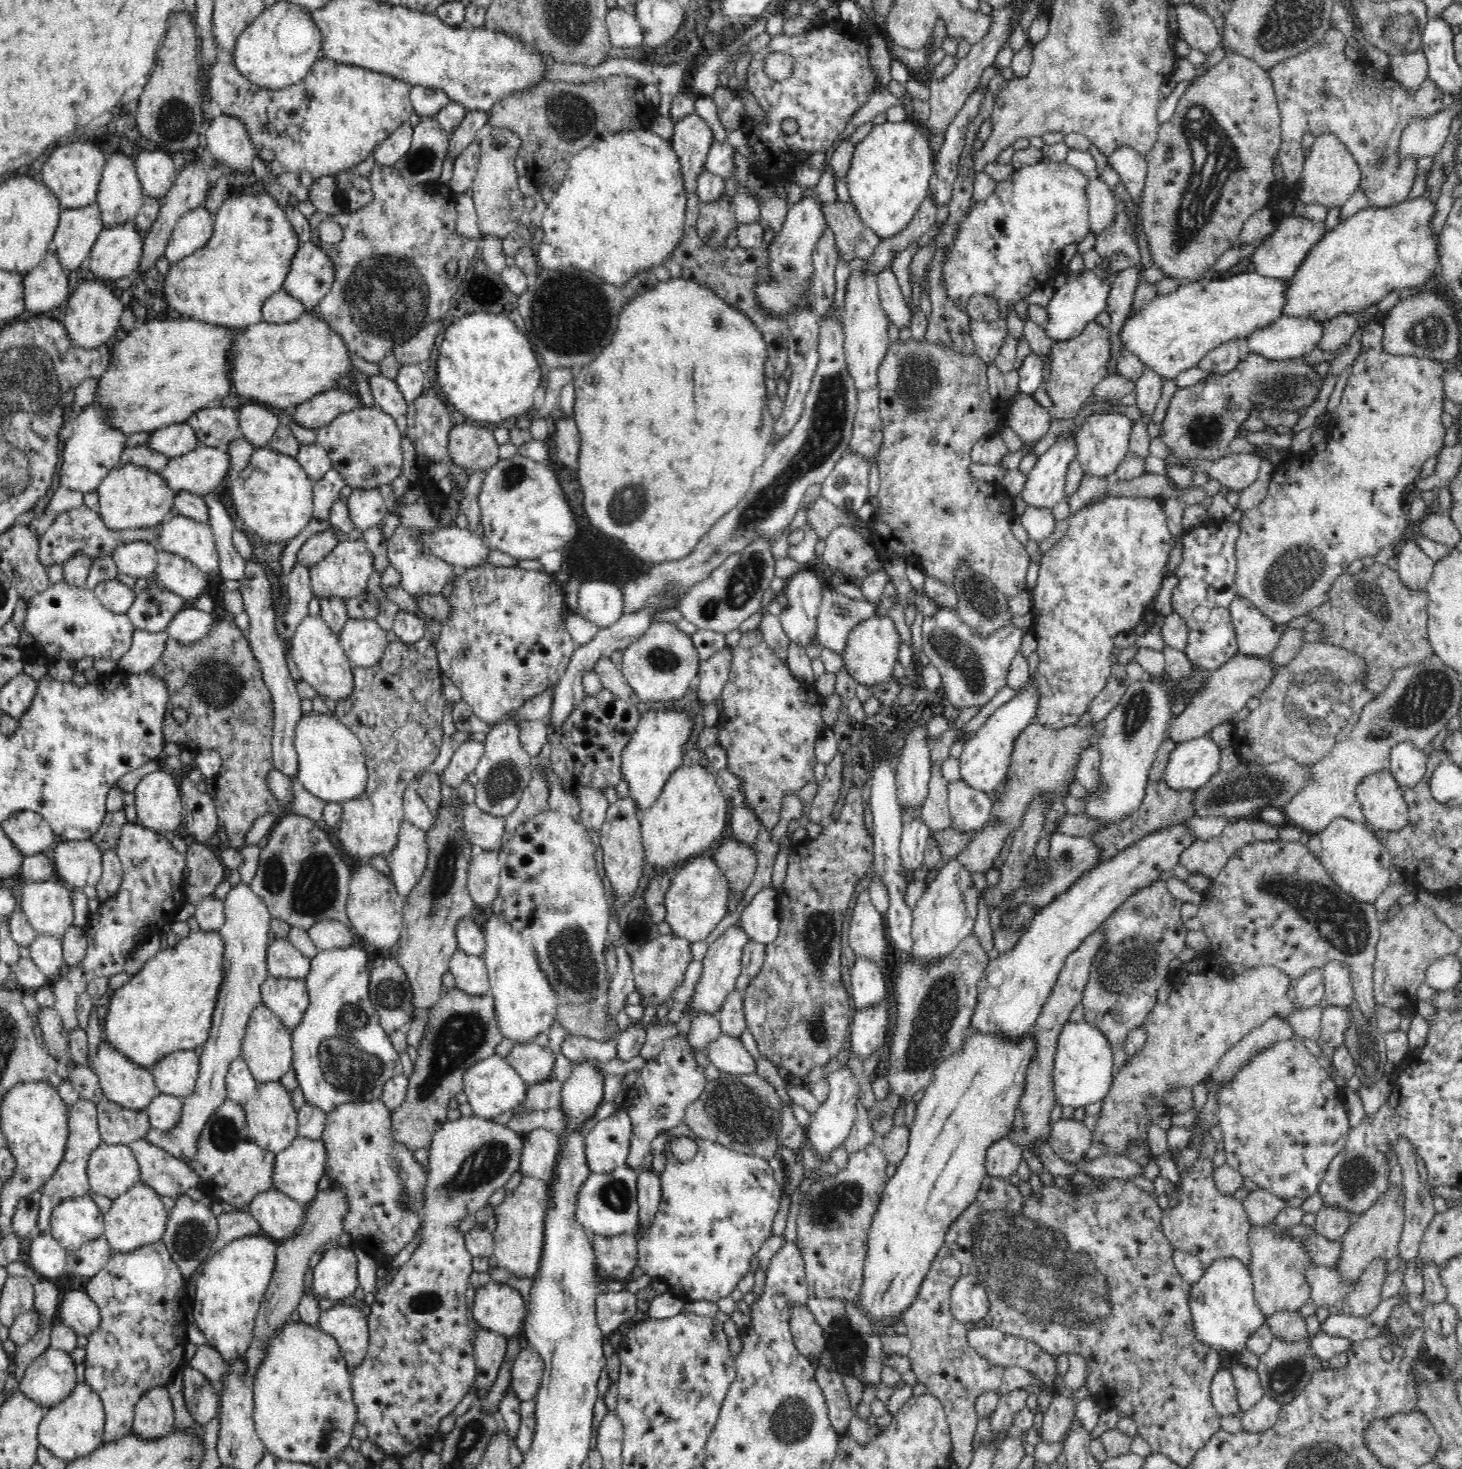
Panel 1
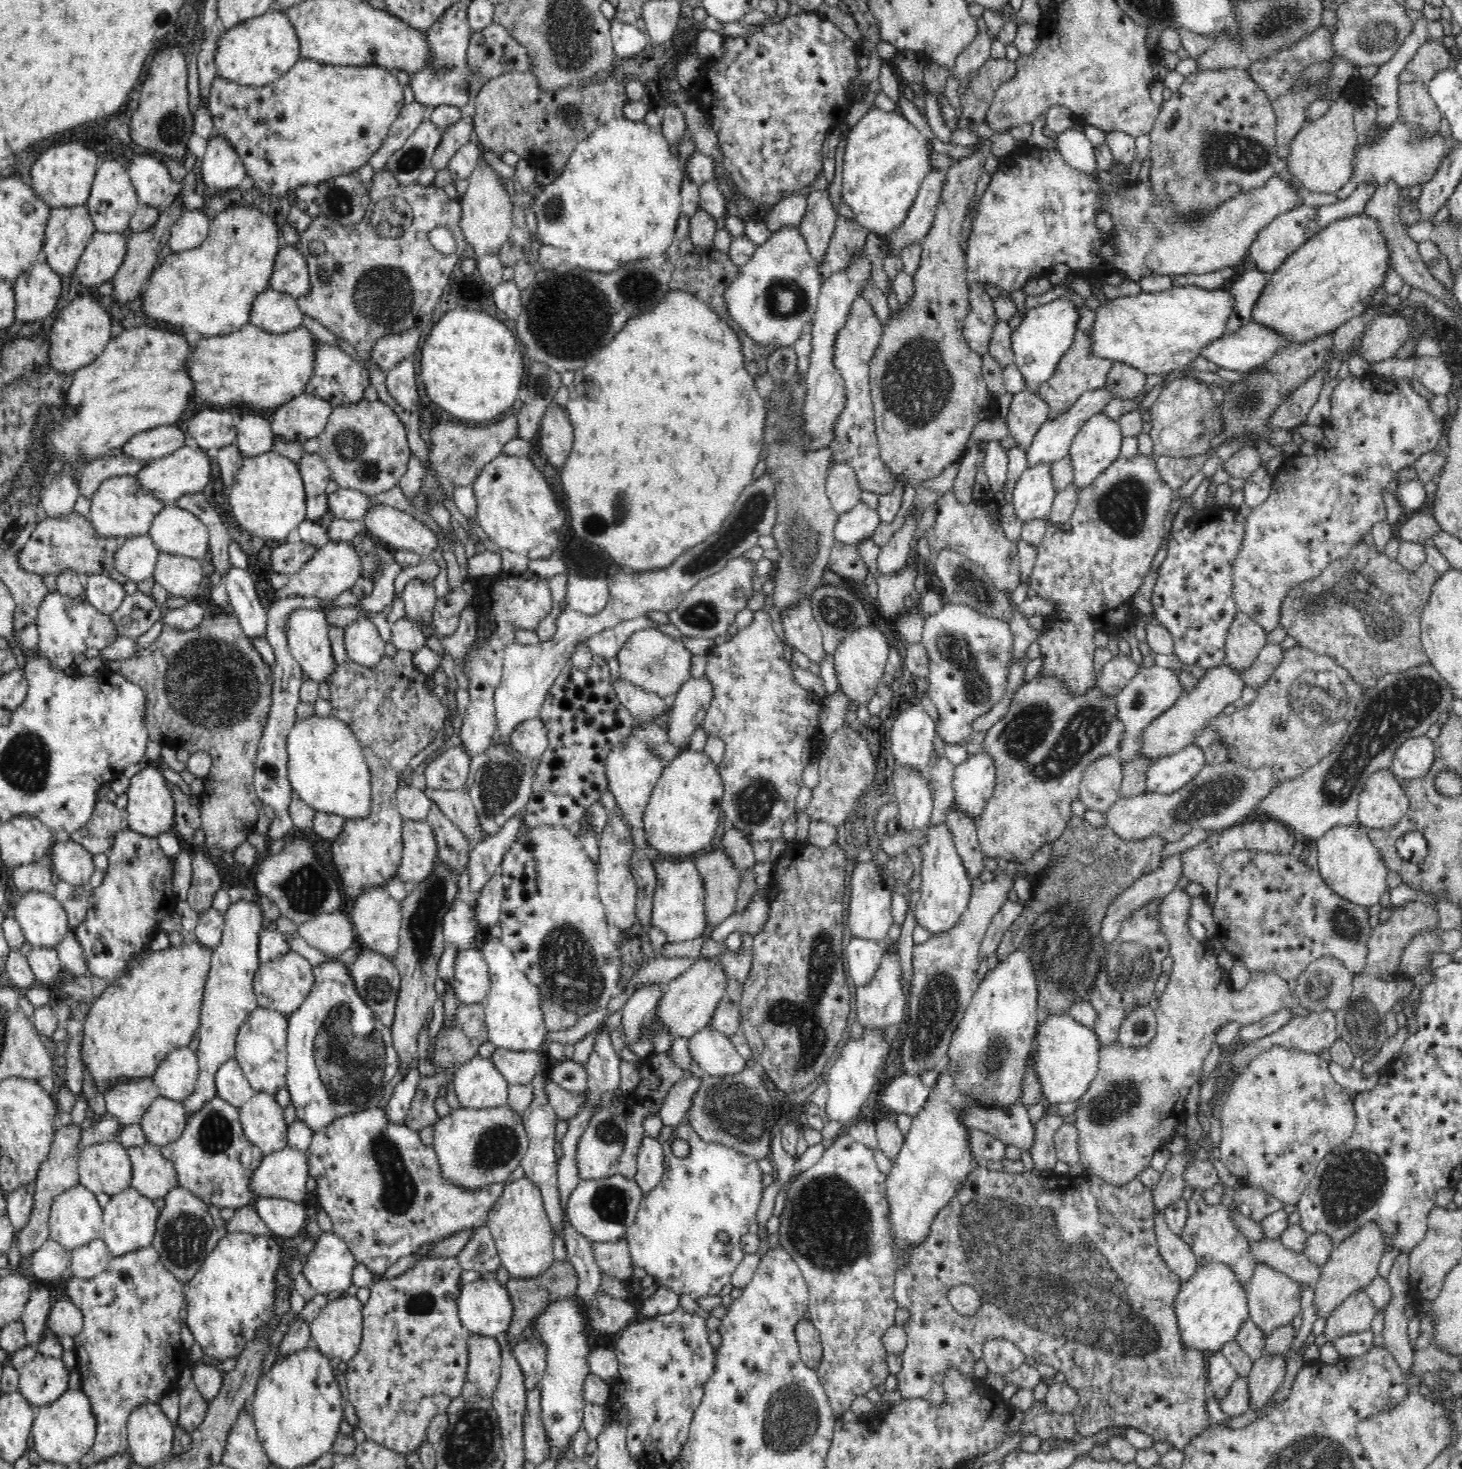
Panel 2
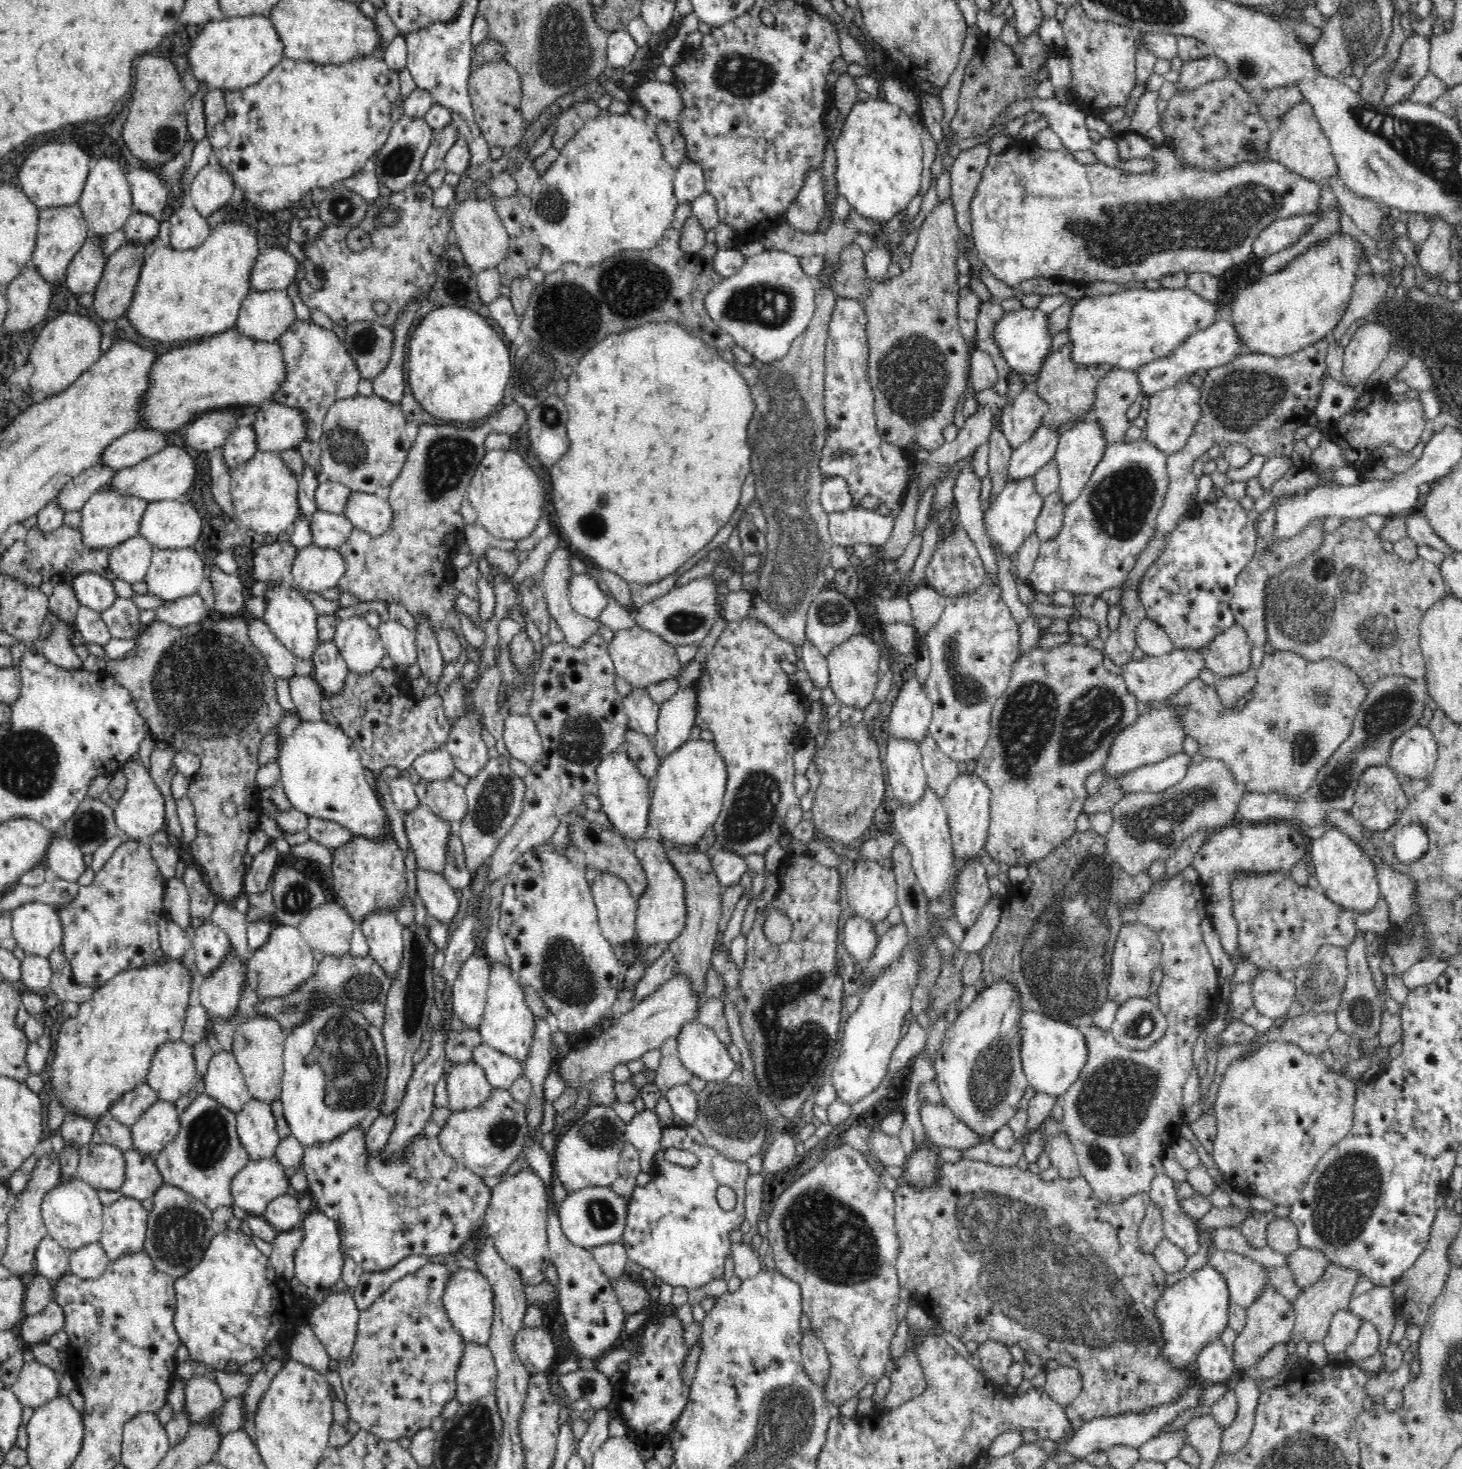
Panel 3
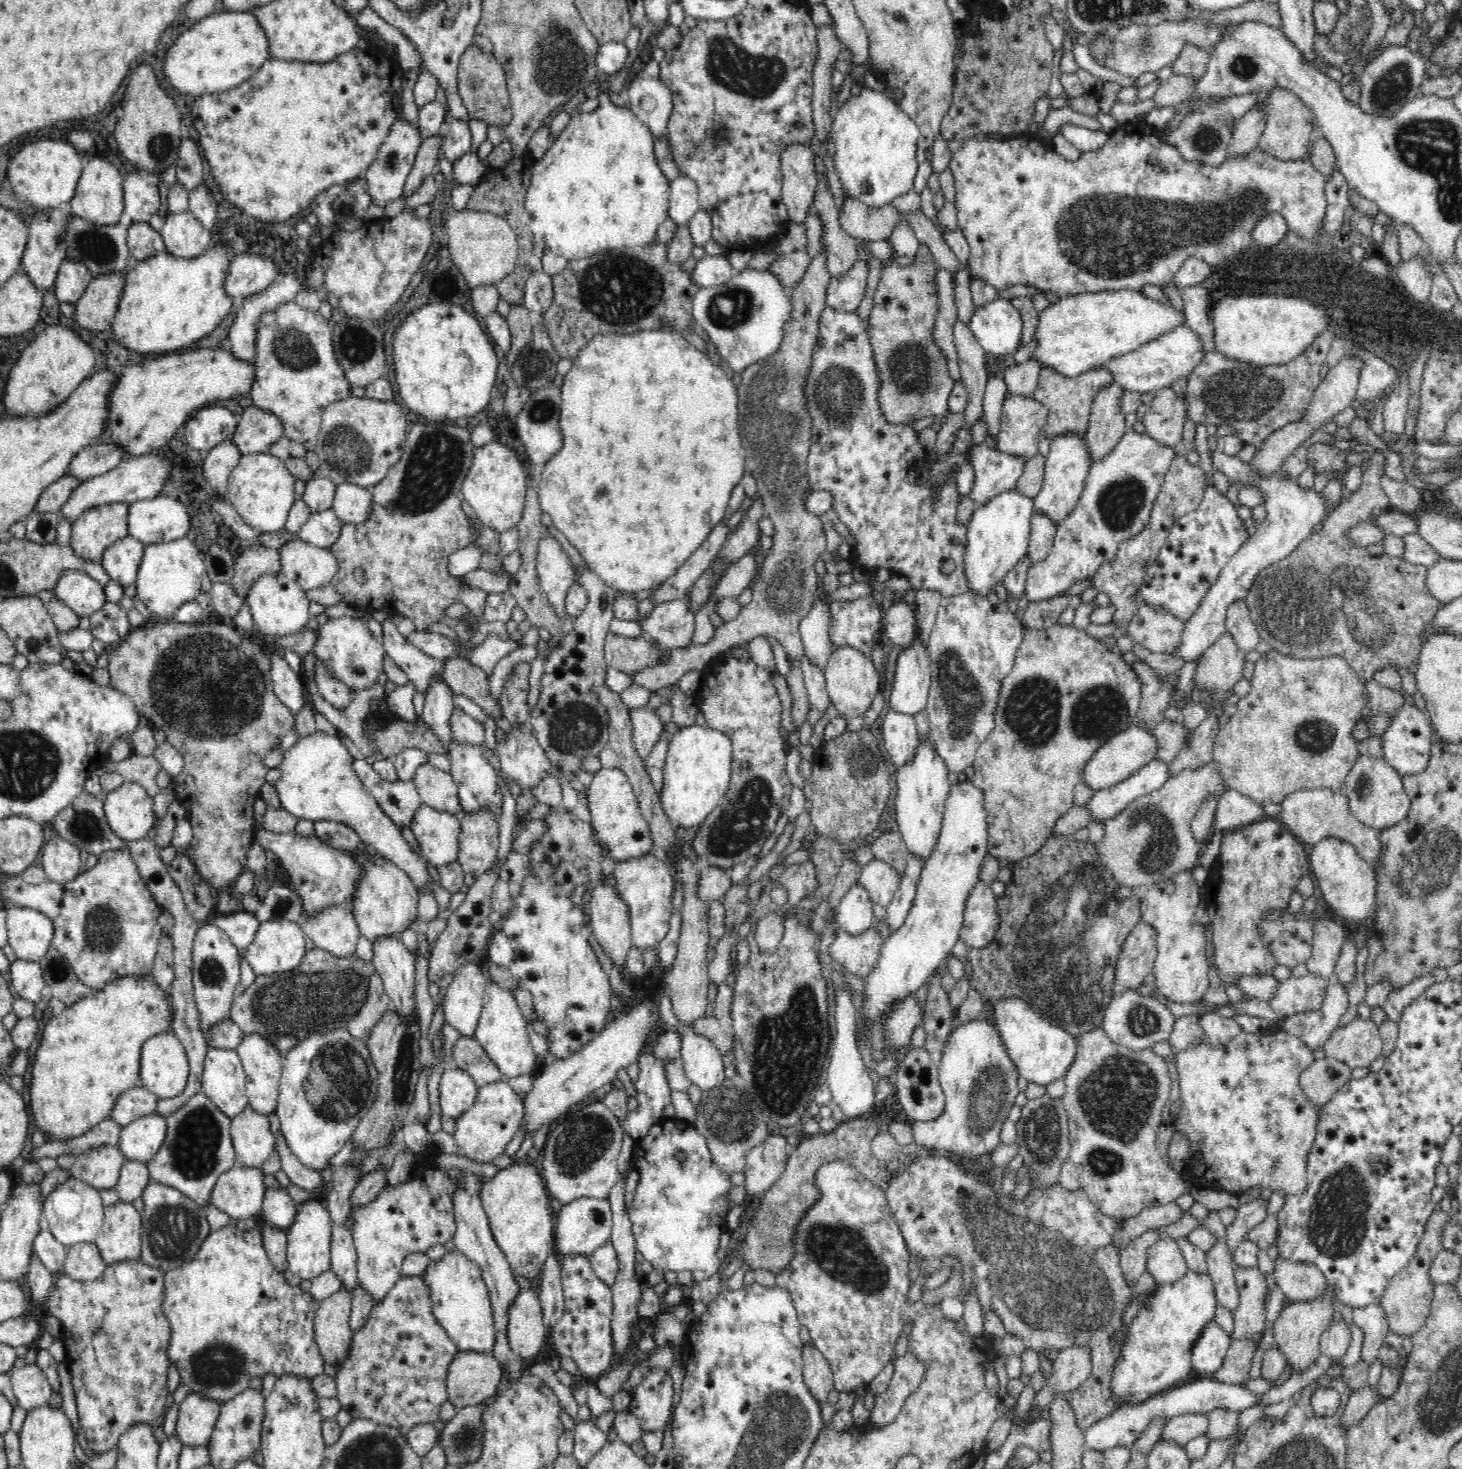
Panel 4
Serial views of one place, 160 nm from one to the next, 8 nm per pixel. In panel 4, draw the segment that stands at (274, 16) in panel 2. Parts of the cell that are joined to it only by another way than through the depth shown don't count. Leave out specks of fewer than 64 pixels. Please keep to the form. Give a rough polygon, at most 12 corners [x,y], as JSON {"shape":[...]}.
{"shape":[[222,10],[174,40],[164,72],[200,97],[271,58],[250,12]]}

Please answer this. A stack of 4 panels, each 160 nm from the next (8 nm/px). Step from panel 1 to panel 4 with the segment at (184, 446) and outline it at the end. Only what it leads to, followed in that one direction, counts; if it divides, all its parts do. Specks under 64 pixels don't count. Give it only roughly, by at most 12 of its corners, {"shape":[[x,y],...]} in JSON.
{"shape":[[96,442],[72,458],[66,474],[86,481],[128,458]]}

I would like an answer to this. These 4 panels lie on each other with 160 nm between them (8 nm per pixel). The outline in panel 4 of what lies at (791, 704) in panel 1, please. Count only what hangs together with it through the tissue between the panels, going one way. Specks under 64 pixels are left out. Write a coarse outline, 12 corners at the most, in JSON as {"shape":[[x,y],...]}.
{"shape":[[744,645],[702,670],[706,726],[732,738],[728,790],[688,853],[758,855],[792,785],[772,672]]}

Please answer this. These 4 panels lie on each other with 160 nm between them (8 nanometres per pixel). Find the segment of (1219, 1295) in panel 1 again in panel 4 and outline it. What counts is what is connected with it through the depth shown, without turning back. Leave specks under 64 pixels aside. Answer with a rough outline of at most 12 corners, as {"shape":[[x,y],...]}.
{"shape":[[1207,1273],[1158,1284],[1128,1327],[1109,1400],[1142,1404],[1193,1369]]}

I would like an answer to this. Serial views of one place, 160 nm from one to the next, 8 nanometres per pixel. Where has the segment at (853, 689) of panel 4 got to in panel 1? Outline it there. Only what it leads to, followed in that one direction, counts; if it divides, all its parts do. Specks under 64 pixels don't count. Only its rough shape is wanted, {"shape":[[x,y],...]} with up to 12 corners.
{"shape":[[887,613],[850,632],[843,665],[857,685],[893,678],[901,635]]}

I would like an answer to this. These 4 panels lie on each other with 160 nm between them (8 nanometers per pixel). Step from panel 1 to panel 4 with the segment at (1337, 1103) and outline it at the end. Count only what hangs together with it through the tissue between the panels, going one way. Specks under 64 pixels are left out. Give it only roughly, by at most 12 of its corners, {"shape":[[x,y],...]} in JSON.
{"shape":[[1284,1032],[1170,1050],[1189,1190],[1305,1192],[1322,1108]]}

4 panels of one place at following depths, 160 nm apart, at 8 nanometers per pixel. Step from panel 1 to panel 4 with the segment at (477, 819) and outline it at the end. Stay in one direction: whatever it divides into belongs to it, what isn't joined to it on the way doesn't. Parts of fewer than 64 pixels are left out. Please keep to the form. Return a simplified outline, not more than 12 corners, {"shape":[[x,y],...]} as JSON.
{"shape":[[424,764],[412,778],[424,804],[461,815],[453,777]]}

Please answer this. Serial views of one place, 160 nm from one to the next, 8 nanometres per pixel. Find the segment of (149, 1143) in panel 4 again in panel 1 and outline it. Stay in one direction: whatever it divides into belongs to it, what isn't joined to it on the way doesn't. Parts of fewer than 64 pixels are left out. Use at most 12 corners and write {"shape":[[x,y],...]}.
{"shape":[[160,1093],[146,1108],[155,1130],[179,1124],[181,1097]]}

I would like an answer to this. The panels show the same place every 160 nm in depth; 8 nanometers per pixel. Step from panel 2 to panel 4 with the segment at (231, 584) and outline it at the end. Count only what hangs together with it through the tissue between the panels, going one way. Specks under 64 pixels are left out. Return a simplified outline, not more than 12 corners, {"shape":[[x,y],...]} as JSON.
{"shape":[[273,646],[271,685],[275,696],[298,714],[304,706],[302,675]]}

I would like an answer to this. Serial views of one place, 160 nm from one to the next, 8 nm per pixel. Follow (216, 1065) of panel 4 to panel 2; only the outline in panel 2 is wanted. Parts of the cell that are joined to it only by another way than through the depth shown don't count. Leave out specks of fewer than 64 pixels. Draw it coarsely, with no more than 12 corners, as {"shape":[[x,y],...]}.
{"shape":[[235,1058],[215,1071],[217,1096],[240,1108],[257,1093]]}

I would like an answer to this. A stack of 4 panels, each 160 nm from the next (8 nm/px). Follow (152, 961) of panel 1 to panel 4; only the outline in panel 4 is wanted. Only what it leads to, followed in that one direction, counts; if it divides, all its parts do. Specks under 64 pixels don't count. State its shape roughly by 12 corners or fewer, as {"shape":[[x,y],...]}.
{"shape":[[151,975],[48,1015],[30,1110],[54,1140],[109,1120],[173,1030]]}

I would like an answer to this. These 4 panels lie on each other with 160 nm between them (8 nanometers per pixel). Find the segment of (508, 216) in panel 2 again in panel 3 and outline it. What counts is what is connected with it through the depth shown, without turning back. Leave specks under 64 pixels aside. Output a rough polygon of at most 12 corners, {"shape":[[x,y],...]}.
{"shape":[[465,199],[451,226],[474,274],[497,268],[509,234],[490,199]]}

